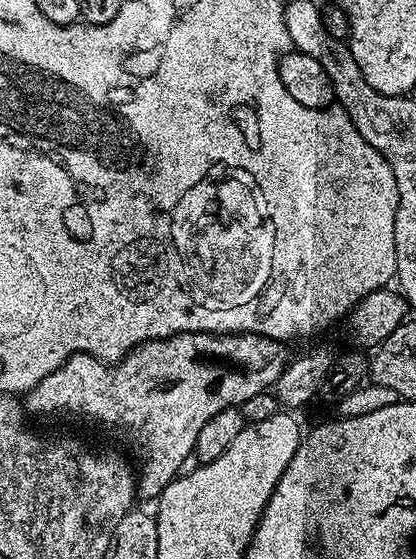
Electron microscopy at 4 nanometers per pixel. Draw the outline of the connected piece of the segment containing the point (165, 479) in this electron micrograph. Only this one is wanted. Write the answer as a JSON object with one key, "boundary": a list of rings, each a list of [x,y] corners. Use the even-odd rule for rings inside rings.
{"boundary":[[[179,332],[177,336],[167,336],[164,340],[145,340],[143,344],[139,344],[137,348],[132,349],[131,352],[126,353],[126,355],[121,358],[120,360],[117,360],[115,362],[105,362],[100,360],[97,356],[91,356],[90,354],[86,354],[85,352],[76,352],[71,356],[69,360],[62,366],[58,366],[58,370],[54,370],[50,374],[46,374],[46,378],[42,378],[42,382],[38,382],[38,386],[34,386],[33,388],[29,389],[29,391],[26,393],[26,404],[31,409],[68,409],[68,411],[75,411],[77,414],[82,413],[83,411],[87,416],[90,418],[99,418],[104,423],[105,429],[113,430],[117,432],[118,435],[121,436],[122,439],[125,440],[126,443],[128,443],[128,448],[130,451],[132,451],[131,459],[135,461],[137,460],[138,463],[140,463],[140,472],[138,468],[138,475],[135,477],[136,479],[136,487],[138,489],[139,495],[141,497],[143,496],[152,496],[151,498],[159,498],[159,496],[162,494],[162,490],[166,487],[167,484],[170,483],[170,481],[175,480],[177,476],[179,476],[179,466],[182,464],[183,461],[187,458],[188,455],[195,453],[196,451],[196,439],[198,438],[198,430],[202,430],[202,426],[206,426],[206,422],[210,422],[210,418],[214,418],[214,414],[218,414],[222,410],[226,410],[227,408],[235,408],[237,406],[244,406],[244,403],[247,402],[247,400],[252,400],[255,398],[256,395],[259,394],[260,391],[263,390],[263,388],[266,388],[266,390],[271,389],[273,387],[273,384],[276,383],[276,380],[279,378],[280,375],[282,375],[284,368],[288,367],[288,363],[290,361],[290,355],[288,355],[288,352],[283,343],[279,340],[272,340],[269,338],[269,336],[255,336],[252,332],[241,332],[239,334],[217,334],[214,332]]]}

